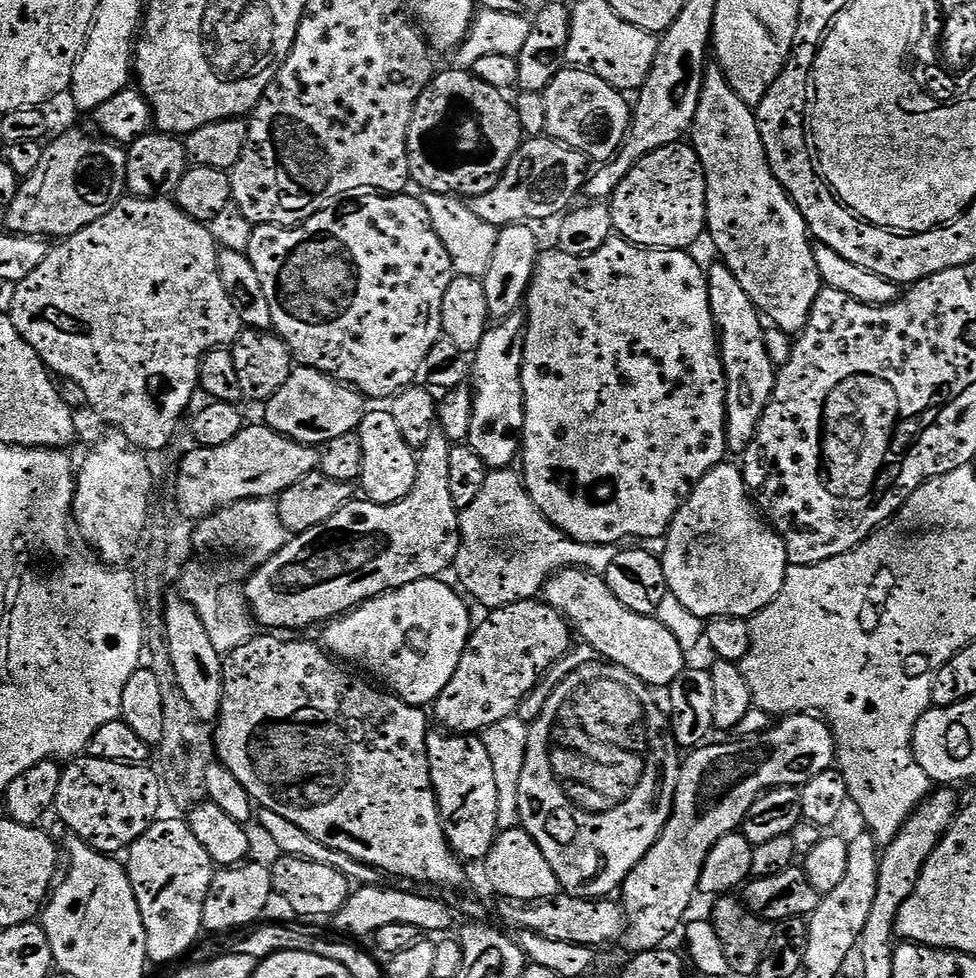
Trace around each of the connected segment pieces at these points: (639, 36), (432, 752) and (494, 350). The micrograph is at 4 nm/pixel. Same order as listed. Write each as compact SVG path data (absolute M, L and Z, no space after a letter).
M607 2L584 4L580 12L571 13L570 40L586 59L592 60L590 71L613 81L621 90L643 89L658 63L657 37L623 20Z
M468 734L448 735L452 736L444 736L437 744L435 741L428 745L428 756L432 760L434 783L438 789L448 837L455 851L465 861L484 862L492 853L492 846L502 828L500 791L498 778L494 778L494 762L490 762L490 750L486 750L483 739Z
M486 338L482 341L479 348L474 353L474 363L471 365L471 383L474 385L474 395L472 397L472 425L468 431L468 438L466 441L467 447L472 448L478 454L478 458L482 458L482 462L488 465L492 470L508 470L513 467L511 465L517 463L518 457L522 452L522 437L524 434L524 386L523 386L523 370L524 370L524 354L519 343L516 344L512 340L492 340L493 338Z

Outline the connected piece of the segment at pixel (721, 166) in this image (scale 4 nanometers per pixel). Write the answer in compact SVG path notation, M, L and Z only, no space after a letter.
M715 62L709 63L704 73L700 106L690 133L690 144L702 162L704 177L708 179L707 231L716 235L716 248L724 255L728 270L738 278L742 290L750 294L761 313L776 323L774 325L779 331L803 333L822 291L818 262L812 253L814 240L798 206L788 197L787 190L778 182L770 166L757 113L746 102L742 102L738 94L734 94L726 74Z

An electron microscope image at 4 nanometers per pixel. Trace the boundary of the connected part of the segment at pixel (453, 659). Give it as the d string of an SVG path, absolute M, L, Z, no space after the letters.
M440 578L419 580L360 605L323 629L323 643L329 649L337 648L338 651L345 652L354 663L365 668L365 673L373 672L368 674L375 677L387 691L401 696L408 704L429 706L435 700L437 703L455 678L474 631L474 619L468 613L463 598L450 585L443 584L444 582Z

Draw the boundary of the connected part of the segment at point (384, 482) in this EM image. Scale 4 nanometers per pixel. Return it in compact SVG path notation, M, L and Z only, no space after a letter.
M391 411L367 413L366 419L358 429L362 446L363 472L360 475L359 487L364 487L363 495L373 504L398 504L414 490L420 479L420 462L417 449L411 448L398 430Z

